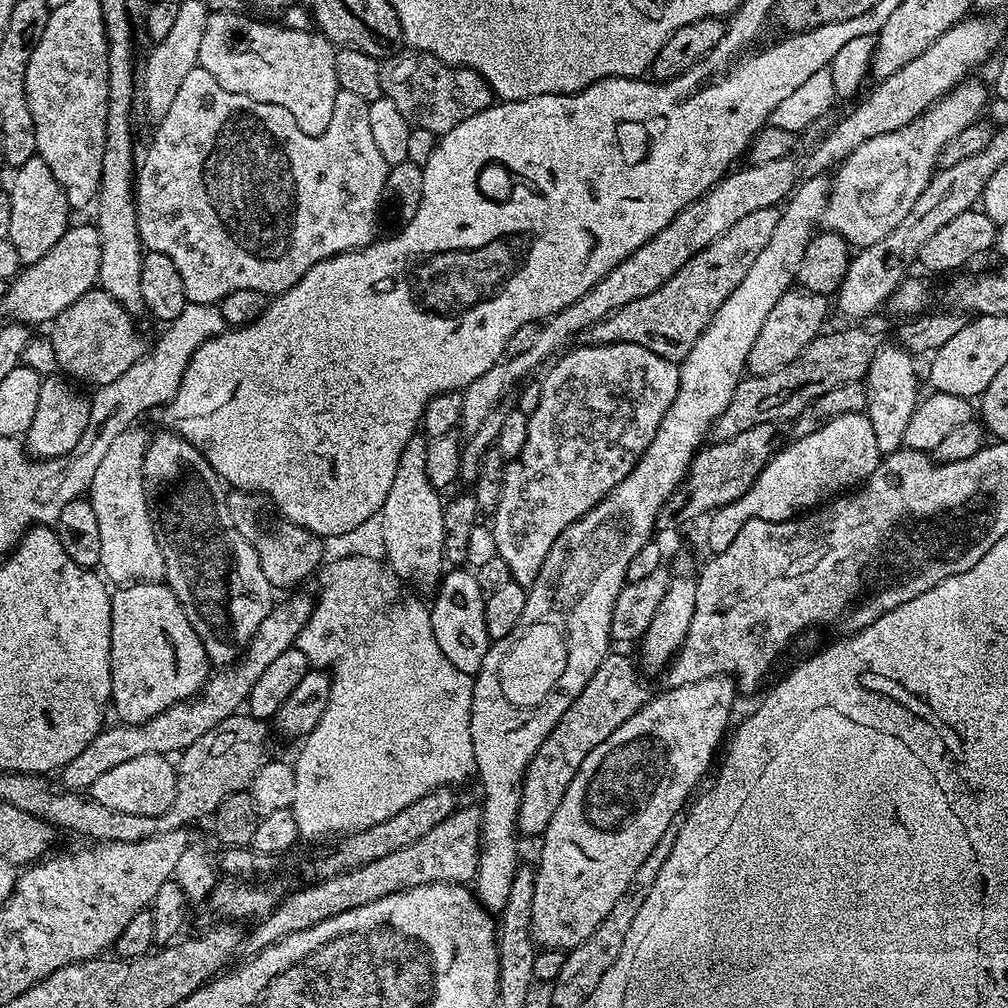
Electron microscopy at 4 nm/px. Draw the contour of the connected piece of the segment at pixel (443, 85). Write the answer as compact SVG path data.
M400 50L380 60L380 91L390 98L390 102L394 102L394 106L398 106L402 118L406 118L409 126L430 130L438 138L454 130L458 122L466 122L466 118L489 108L494 100L492 90L476 72L469 68L454 68L428 52L415 50Z

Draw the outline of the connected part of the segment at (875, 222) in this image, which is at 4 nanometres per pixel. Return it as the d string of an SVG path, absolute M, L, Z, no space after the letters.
M970 80L952 89L912 124L900 127L890 134L880 134L875 138L867 139L862 146L850 152L838 166L841 167L836 174L836 182L834 180L831 183L831 192L827 196L828 206L824 208L822 217L823 225L839 233L849 245L858 250L870 248L887 239L894 229L909 216L917 200L921 198L921 194L932 181L939 165L938 157L943 152L943 148L981 117L989 96L984 87L975 86L973 82Z

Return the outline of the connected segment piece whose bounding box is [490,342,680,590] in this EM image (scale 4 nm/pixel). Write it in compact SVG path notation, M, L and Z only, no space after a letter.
M592 342L589 348L567 352L555 361L548 377L543 377L540 395L535 397L528 417L526 440L519 457L504 472L492 512L496 513L490 519L496 554L506 562L512 581L525 590L535 584L550 546L560 535L601 504L632 473L678 394L679 367L637 344Z

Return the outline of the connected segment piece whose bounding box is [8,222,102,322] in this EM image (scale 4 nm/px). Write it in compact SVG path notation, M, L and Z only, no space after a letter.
M95 223L70 226L62 234L62 238L58 238L58 242L54 246L50 246L50 250L46 250L46 254L42 254L42 258L38 258L38 262L27 265L16 273L14 279L9 283L8 293L15 297L48 296L48 319L51 322L58 314L62 314L62 310L66 310L66 306L70 306L70 302L78 302L78 298L82 298L82 294L97 287L101 262L102 242L100 241L100 231L96 228Z

